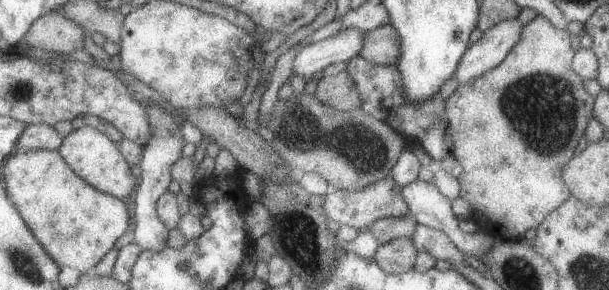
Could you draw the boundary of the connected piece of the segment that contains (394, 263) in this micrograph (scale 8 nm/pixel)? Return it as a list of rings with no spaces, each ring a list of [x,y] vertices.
[[[401,237],[378,245],[372,259],[389,274],[401,274],[413,268],[417,253],[411,239]]]

